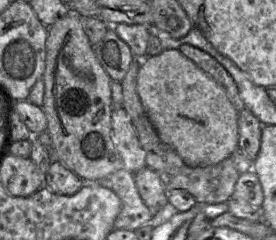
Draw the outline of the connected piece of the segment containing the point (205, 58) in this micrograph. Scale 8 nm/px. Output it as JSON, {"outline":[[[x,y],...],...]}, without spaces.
{"outline":[[[182,44],[178,49],[223,87],[237,111],[240,112],[246,108],[235,81],[218,61],[207,52],[190,44]]]}

